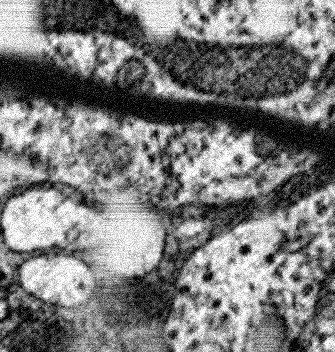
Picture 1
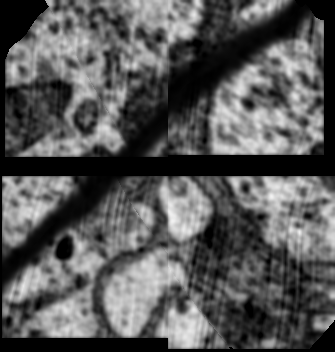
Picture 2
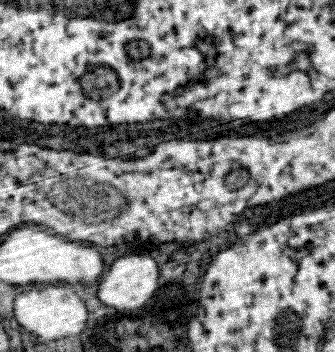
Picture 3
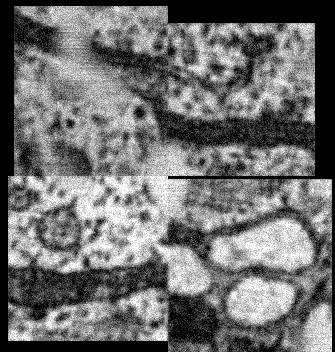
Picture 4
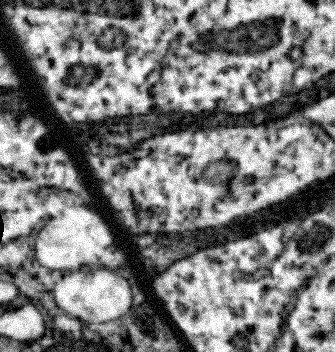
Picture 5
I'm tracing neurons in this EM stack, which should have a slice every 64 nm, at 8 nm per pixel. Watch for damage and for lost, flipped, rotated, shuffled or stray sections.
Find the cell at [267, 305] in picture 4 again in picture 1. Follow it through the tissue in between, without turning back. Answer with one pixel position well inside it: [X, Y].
[60, 280]

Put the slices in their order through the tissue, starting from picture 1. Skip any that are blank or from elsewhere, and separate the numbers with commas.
1, 5, 2, 3, 4

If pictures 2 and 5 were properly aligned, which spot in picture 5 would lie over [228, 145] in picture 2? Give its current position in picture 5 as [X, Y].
[179, 284]

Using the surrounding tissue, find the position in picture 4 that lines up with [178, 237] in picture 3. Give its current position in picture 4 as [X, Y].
[154, 52]

